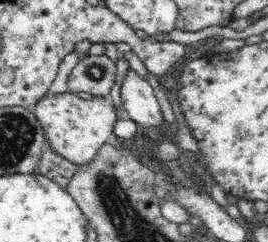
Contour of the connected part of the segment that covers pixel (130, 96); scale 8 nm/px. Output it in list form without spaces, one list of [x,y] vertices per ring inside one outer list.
[[[133,69],[127,73],[120,91],[121,106],[126,117],[130,117],[138,125],[153,130],[165,124],[153,88]]]

